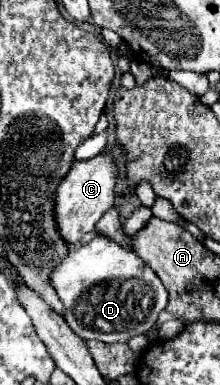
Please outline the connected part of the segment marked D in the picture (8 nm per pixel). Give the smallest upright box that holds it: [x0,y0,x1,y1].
[52,234,168,342]

